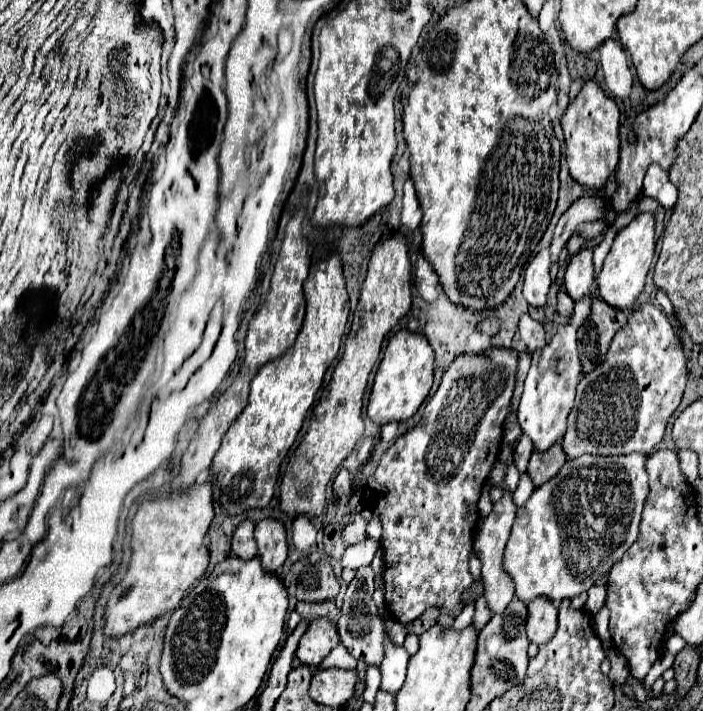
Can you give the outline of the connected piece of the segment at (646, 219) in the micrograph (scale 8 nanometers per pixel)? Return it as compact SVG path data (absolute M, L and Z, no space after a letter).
M639 213L625 229L621 229L617 233L609 255L605 257L603 269L597 277L601 299L605 299L609 305L613 305L621 311L635 307L635 301L645 287L645 279L651 269L653 255L655 255L655 215Z

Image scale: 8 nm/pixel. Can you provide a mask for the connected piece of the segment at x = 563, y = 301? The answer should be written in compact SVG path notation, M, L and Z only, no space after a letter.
M561 287L561 289L559 289L559 293L557 293L557 301L559 301L557 311L559 311L561 315L565 315L565 317L571 317L571 315L573 315L575 301L569 297L569 293L565 293L565 289L563 289L563 287Z

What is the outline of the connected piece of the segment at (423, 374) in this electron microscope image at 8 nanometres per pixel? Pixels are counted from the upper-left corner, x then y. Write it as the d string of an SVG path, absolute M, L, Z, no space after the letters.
M409 329L397 331L387 343L375 375L375 383L367 405L369 419L379 425L385 425L389 421L409 419L431 391L433 367L435 367L433 349L429 349L429 341L425 341L425 335L413 333Z

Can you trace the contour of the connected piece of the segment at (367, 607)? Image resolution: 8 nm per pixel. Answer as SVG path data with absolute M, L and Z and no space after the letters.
M359 567L355 579L349 583L345 599L343 599L343 607L341 607L341 619L337 623L339 629L339 637L341 637L341 645L355 657L355 659L363 659L369 665L381 665L383 661L383 645L385 645L385 631L383 631L383 619L377 613L377 605L373 601L373 567Z

